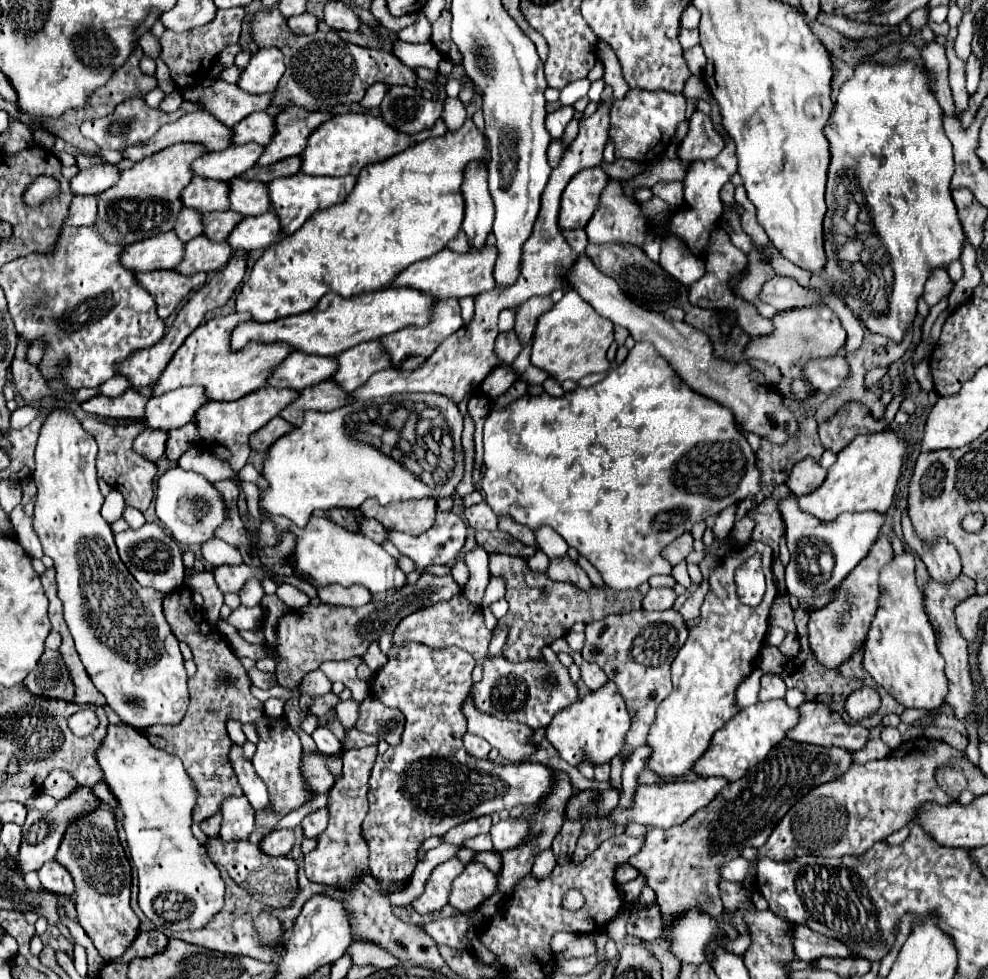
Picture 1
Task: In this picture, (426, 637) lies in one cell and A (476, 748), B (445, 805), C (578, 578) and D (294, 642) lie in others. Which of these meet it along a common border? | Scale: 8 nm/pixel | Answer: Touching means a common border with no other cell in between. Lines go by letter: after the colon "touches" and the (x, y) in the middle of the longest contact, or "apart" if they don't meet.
A: apart
B: touches (438, 648)
C: apart
D: touches (424, 608)

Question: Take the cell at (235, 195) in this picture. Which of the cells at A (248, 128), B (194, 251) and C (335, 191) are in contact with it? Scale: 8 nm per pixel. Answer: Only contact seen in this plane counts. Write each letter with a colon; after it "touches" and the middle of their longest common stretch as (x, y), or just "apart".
A: apart
B: apart
C: touches (269, 197)

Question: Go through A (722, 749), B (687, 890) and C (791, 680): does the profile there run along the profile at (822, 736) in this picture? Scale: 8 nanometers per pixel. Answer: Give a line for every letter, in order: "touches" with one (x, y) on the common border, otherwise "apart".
A: touches (795, 723)
B: touches (820, 745)
C: touches (825, 704)

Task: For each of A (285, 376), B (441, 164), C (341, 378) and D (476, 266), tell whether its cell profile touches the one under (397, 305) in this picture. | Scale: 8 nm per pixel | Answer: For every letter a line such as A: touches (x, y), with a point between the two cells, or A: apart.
A: touches (314, 354)
B: touches (317, 303)
C: touches (356, 344)
D: touches (413, 289)

